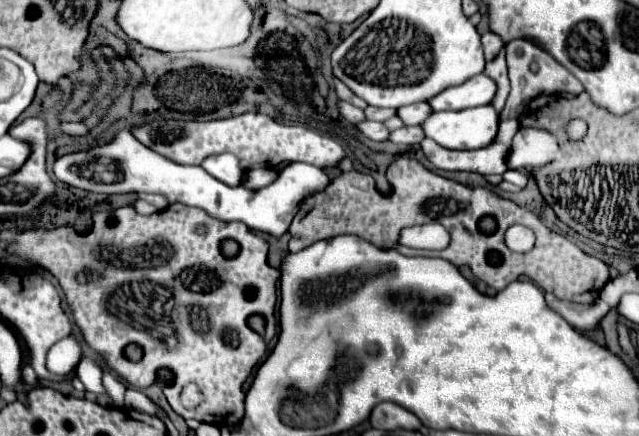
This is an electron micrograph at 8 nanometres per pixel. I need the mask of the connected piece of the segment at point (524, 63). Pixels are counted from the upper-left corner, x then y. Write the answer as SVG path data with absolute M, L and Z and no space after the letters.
M515 39L515 41L507 43L505 49L507 49L511 93L509 93L509 99L503 107L503 111L499 113L501 121L511 119L511 117L519 117L523 107L529 105L539 95L555 95L555 93L579 95L583 91L583 85L579 83L579 79L573 77L571 73L567 73L567 69L563 69L563 65L555 63L555 59L549 53L545 53L541 47L537 47L535 43L525 41L525 39Z

